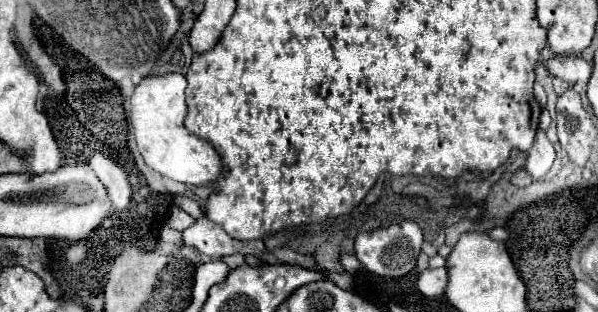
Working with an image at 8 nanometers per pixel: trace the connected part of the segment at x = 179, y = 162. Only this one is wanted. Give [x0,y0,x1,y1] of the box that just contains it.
[129,73,222,185]

